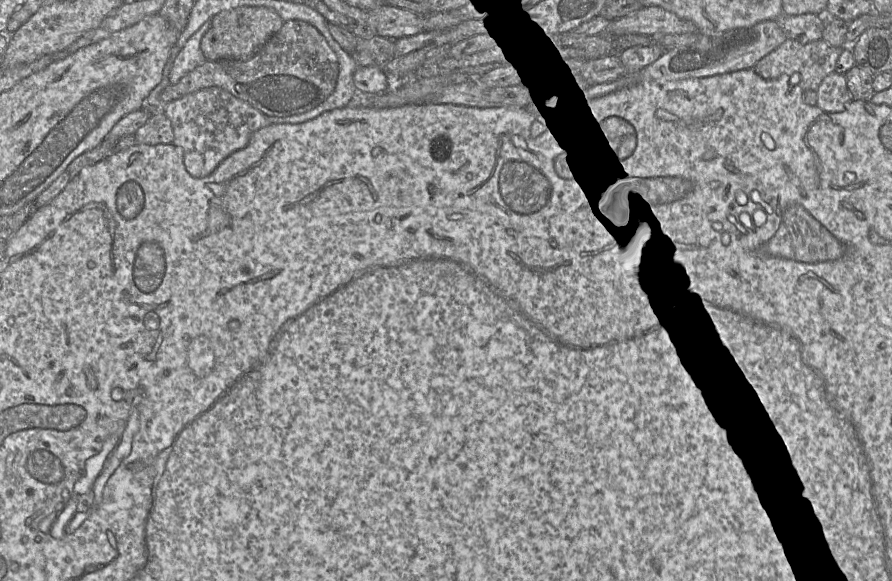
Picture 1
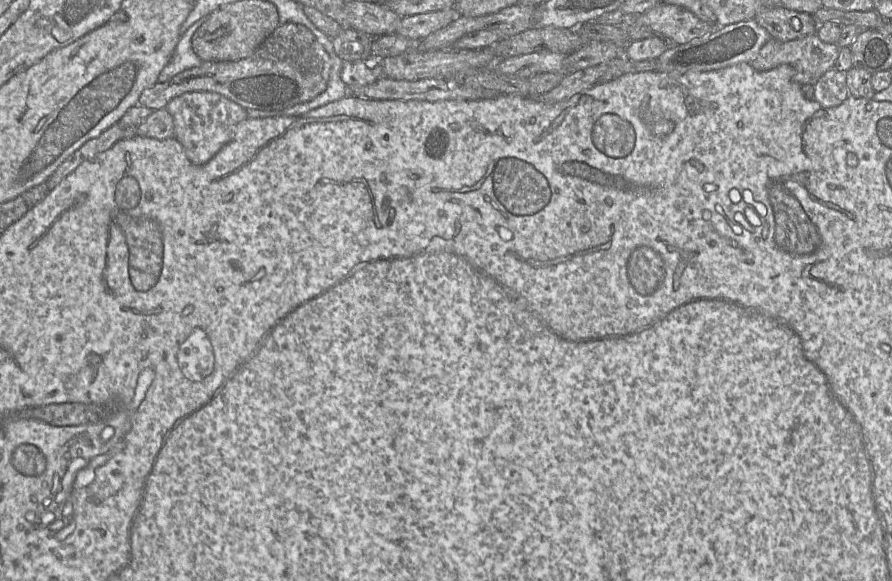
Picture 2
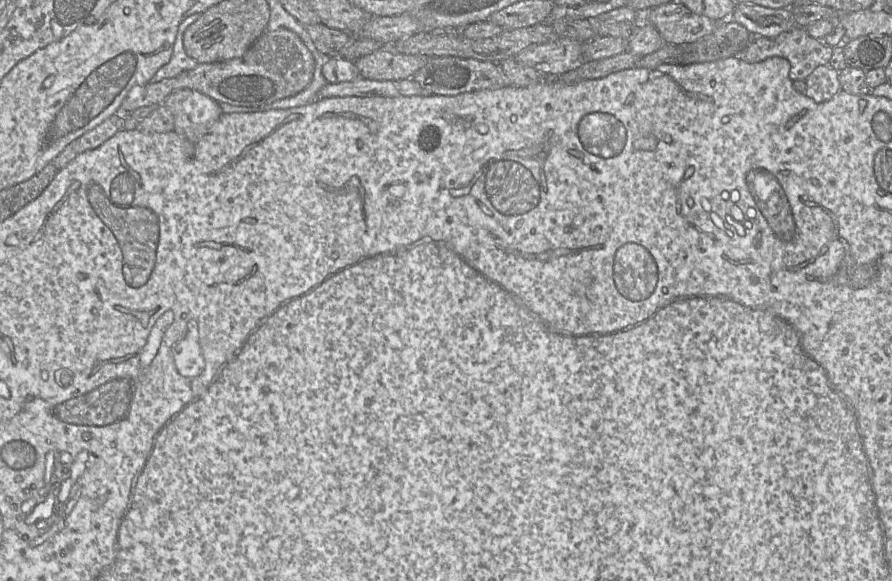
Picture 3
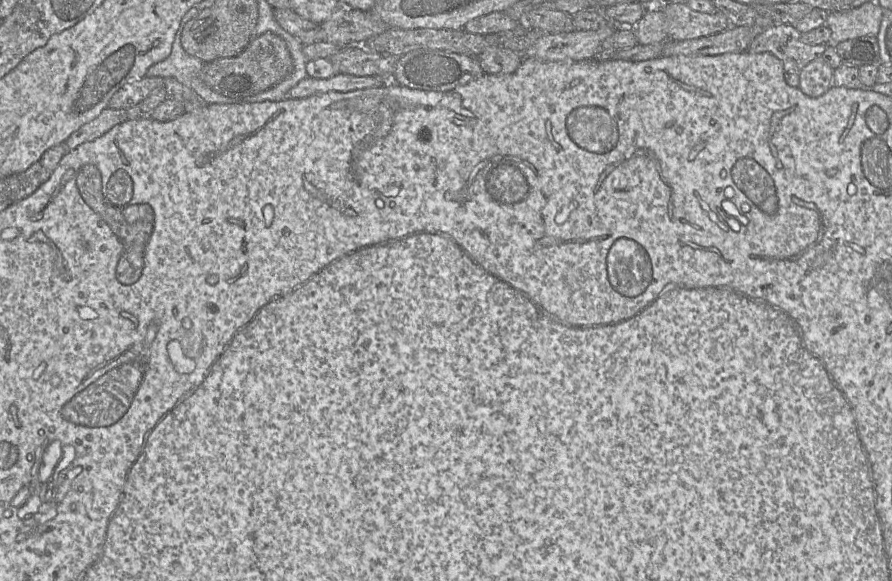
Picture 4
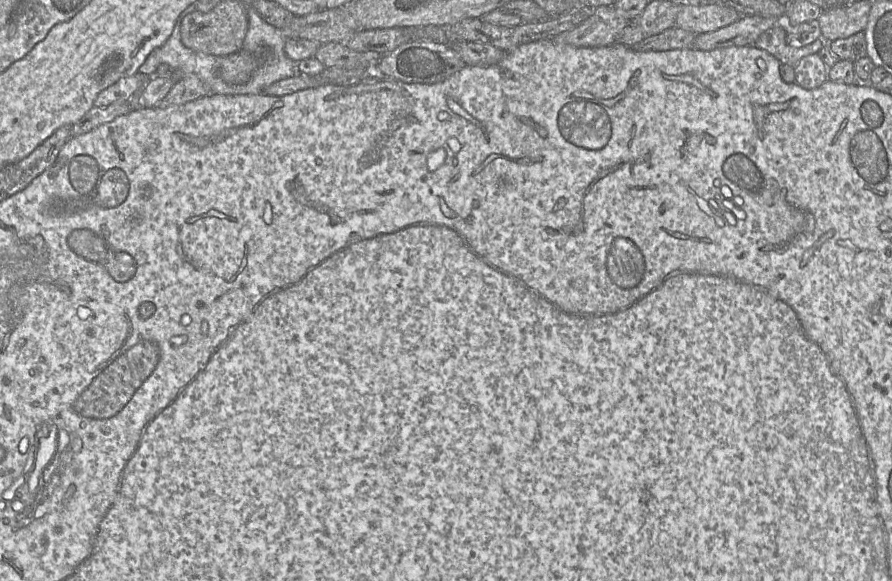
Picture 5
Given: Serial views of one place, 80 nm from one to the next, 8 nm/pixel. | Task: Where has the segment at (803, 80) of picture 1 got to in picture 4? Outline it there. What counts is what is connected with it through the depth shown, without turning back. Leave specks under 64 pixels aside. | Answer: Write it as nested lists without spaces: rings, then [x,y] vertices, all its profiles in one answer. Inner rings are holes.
[[[775,24],[759,34],[747,51],[771,53],[783,62],[785,72],[799,74],[808,63],[820,58],[828,46],[805,44],[800,36],[791,24]]]

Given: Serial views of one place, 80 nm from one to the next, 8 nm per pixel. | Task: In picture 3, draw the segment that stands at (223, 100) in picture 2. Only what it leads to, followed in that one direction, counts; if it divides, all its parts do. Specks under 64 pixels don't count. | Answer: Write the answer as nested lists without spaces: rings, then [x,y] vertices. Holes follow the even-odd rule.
[[[193,89],[173,91],[162,104],[173,115],[175,132],[192,143],[206,135],[225,113],[216,100]]]

